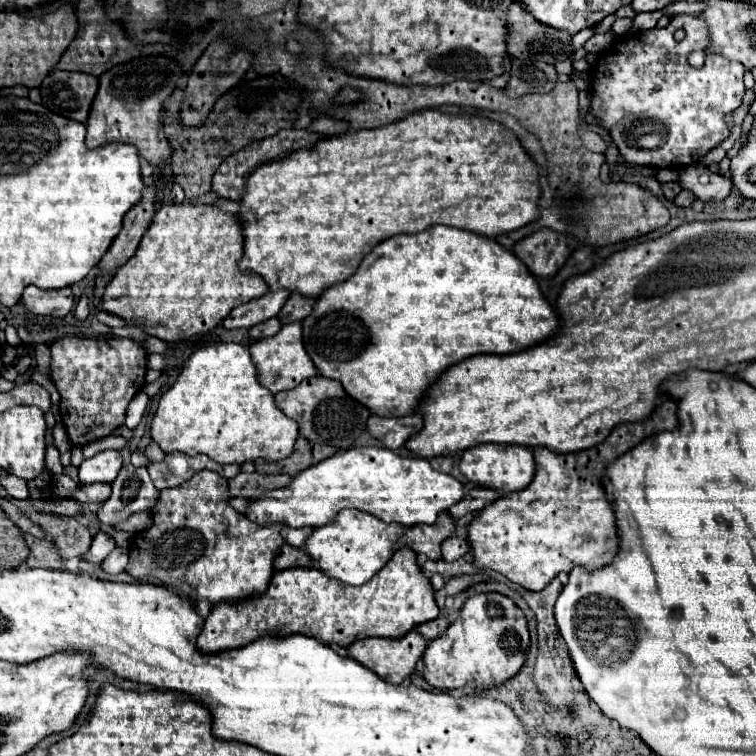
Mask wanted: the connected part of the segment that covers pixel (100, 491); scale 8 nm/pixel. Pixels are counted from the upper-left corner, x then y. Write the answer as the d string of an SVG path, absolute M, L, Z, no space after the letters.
M108 483L80 485L72 497L82 503L104 503L110 497L110 485Z

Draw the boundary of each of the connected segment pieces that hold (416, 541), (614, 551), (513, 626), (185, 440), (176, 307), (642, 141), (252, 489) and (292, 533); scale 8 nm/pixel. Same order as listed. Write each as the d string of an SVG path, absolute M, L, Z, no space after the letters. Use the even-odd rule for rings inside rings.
M440 513L438 521L434 525L414 525L406 529L402 535L402 541L398 547L408 547L414 553L424 553L432 561L442 559L442 541L452 537L456 531L456 521L450 517L450 513Z
M666 397L652 417L646 419L646 425L644 421L618 425L606 441L590 449L562 455L536 447L534 481L526 489L506 493L492 505L486 505L468 525L474 565L494 569L524 589L542 591L558 573L568 573L576 565L598 569L614 561L620 551L620 537L614 509L602 485L602 471L644 437L674 431L676 427L676 403L672 397Z
M478 593L460 609L456 621L424 651L424 679L436 689L488 689L514 677L526 661L530 647L522 609L506 595Z
M218 343L218 345L212 345L212 347L204 347L204 349L198 349L184 365L182 373L178 375L176 383L162 395L160 399L160 405L158 405L158 411L152 419L152 427L150 427L150 435L152 439L162 447L164 453L174 453L174 451L180 451L180 453L186 453L186 455L198 455L198 453L204 453L208 455L210 459L214 459L216 463L244 463L244 461L256 461L256 459L266 459L266 461L280 461L280 459L286 459L292 451L294 451L294 445L296 445L296 439L298 439L298 423L290 417L286 417L276 401L274 401L274 395L270 393L270 389L266 389L260 381L258 381L258 371L256 371L256 363L252 361L250 357L250 351L246 345L242 343Z
M170 203L162 205L150 227L146 229L136 253L126 265L122 265L112 281L106 285L102 309L114 313L126 321L136 321L146 327L154 337L174 343L196 333L214 329L234 307L262 297L268 293L266 281L254 271L242 271L238 267L244 253L244 227L238 215L224 213L216 205L192 205L192 203Z
M676 15L664 29L640 31L632 39L618 39L608 51L598 57L594 65L592 81L592 101L590 111L600 117L602 127L610 131L620 155L630 165L650 165L650 167L686 167L700 163L702 157L728 137L728 127L724 117L736 111L744 97L744 65L738 61L728 61L720 55L706 55L702 67L692 67L688 57L692 51L704 51L708 45L706 23L700 17ZM684 29L686 37L682 41L674 39L674 31Z
M238 473L230 479L230 497L258 497L262 493L270 493L278 487L290 483L290 475L268 475L268 473Z
M282 527L282 537L286 539L286 543L294 545L294 547L304 547L304 541L310 537L314 529L310 527L302 527L302 529L290 529L290 527Z

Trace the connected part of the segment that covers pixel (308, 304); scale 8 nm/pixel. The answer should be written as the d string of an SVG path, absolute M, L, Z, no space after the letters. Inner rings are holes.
M292 293L290 299L286 301L286 305L280 309L278 319L282 323L292 323L292 321L302 321L304 317L308 317L314 311L316 305L316 297L306 297L300 293Z

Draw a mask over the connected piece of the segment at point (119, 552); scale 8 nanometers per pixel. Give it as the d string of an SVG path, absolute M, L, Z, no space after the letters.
M116 547L104 561L102 561L102 569L106 573L112 573L112 575L118 575L126 569L128 565L128 547Z

